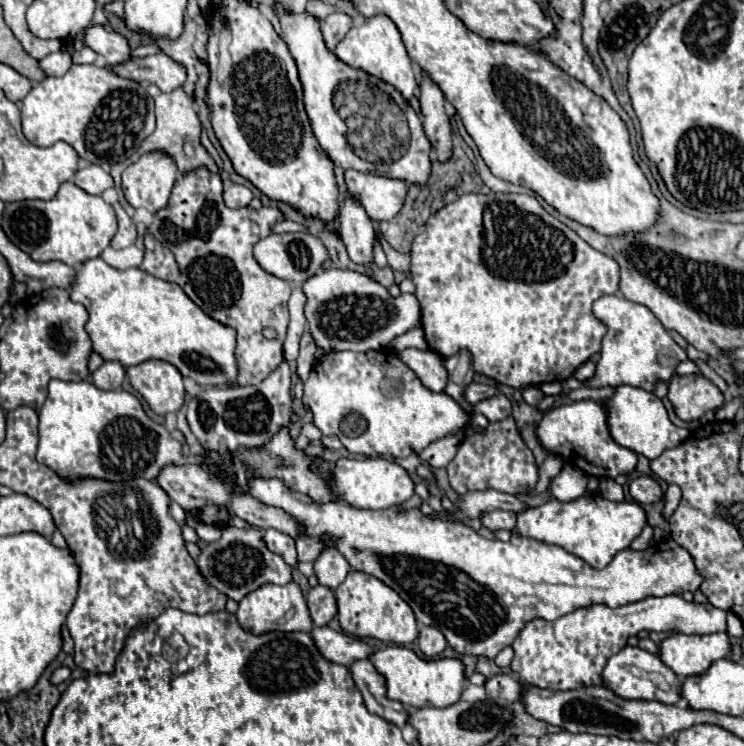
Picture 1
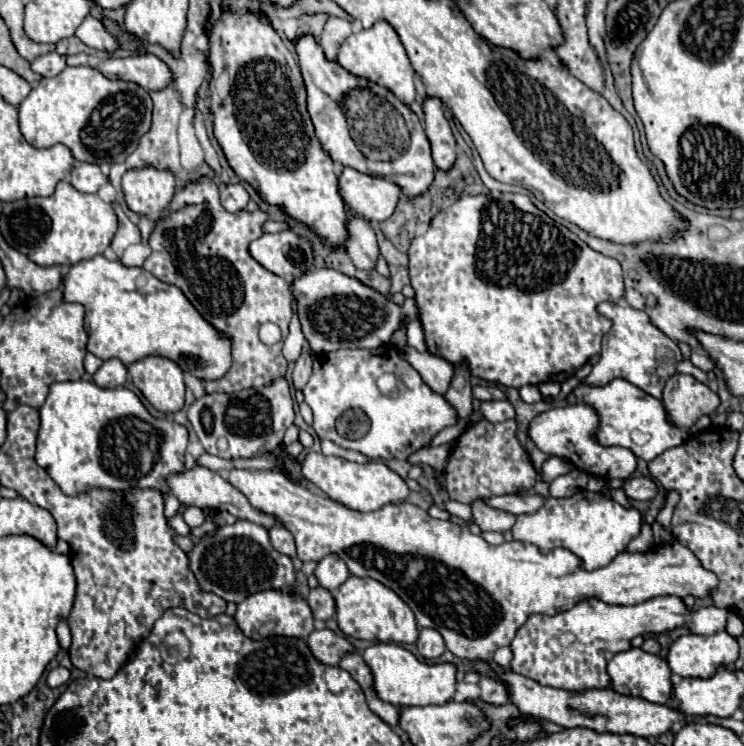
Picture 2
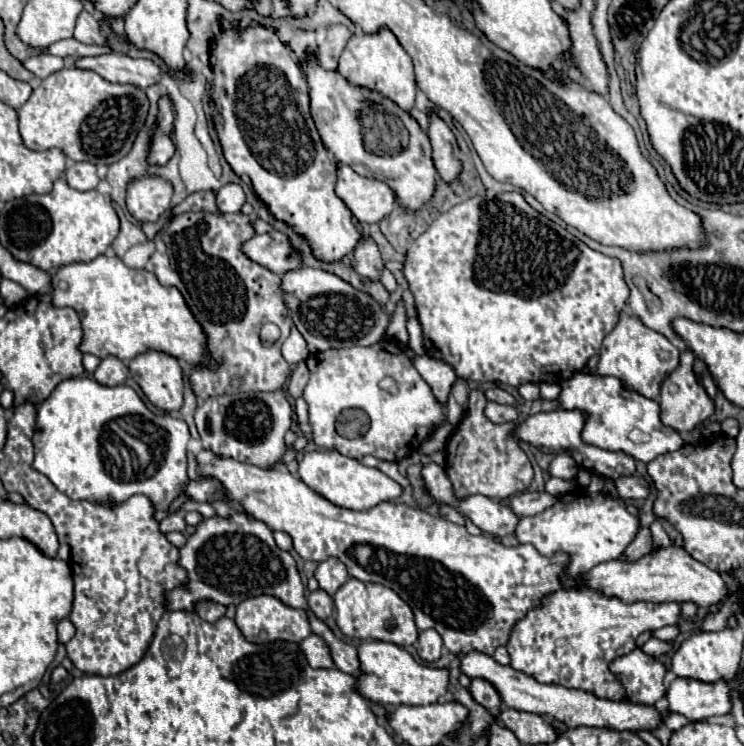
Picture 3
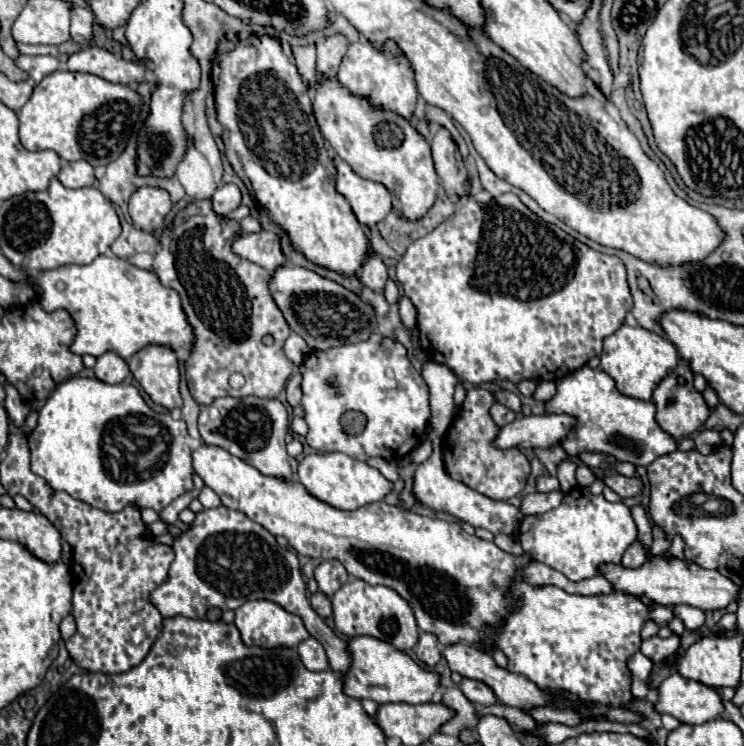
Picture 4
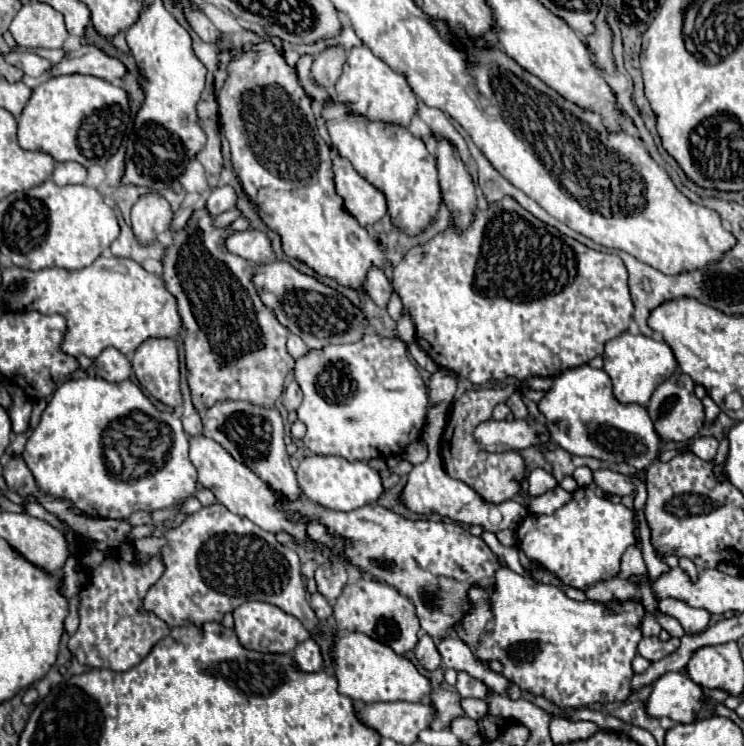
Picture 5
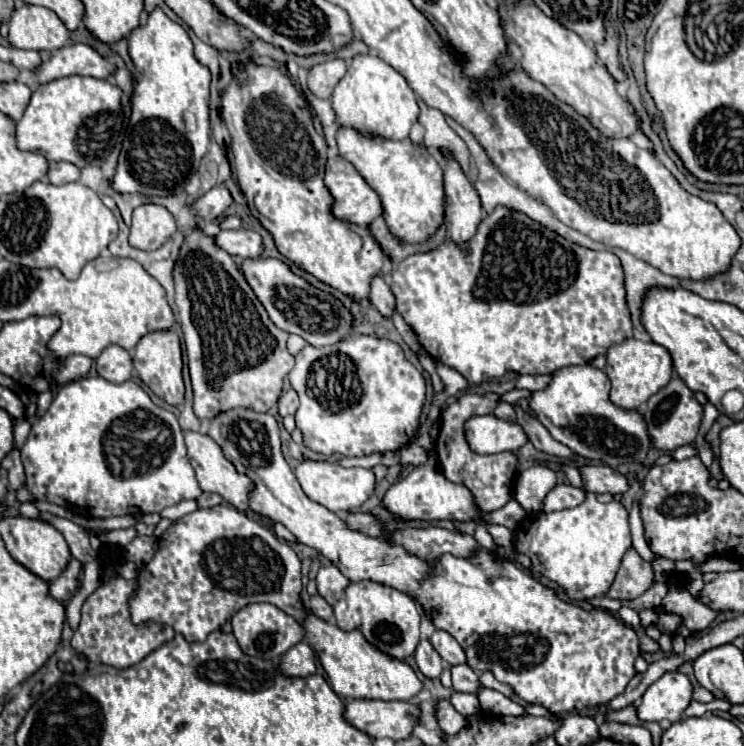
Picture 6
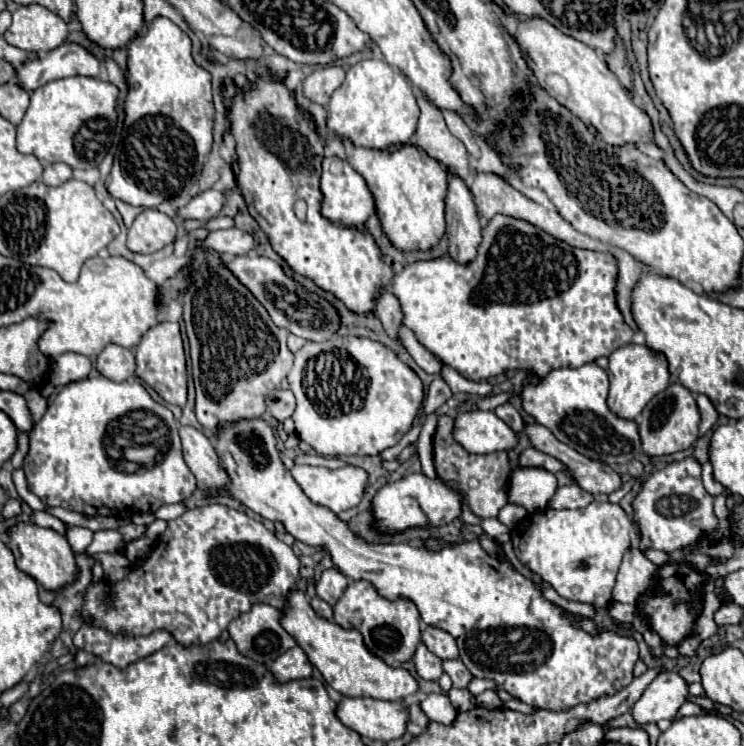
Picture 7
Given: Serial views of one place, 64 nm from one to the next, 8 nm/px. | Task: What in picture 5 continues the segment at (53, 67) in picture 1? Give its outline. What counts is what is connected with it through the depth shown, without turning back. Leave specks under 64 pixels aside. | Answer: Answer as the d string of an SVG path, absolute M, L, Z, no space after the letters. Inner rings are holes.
M12 50L10 54L4 54L4 60L8 64L20 68L28 76L42 76L44 72L48 72L52 68L52 64L48 60L34 54L32 50L24 50L24 52L14 52Z

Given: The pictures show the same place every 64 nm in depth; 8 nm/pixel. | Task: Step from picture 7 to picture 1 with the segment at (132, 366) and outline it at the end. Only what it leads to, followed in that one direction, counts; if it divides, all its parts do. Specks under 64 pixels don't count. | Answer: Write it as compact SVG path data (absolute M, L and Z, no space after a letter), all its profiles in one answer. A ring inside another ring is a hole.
M116 360L112 362L104 362L94 374L92 374L92 382L102 388L102 390L118 390L122 386L126 378L126 372L124 372L124 366Z

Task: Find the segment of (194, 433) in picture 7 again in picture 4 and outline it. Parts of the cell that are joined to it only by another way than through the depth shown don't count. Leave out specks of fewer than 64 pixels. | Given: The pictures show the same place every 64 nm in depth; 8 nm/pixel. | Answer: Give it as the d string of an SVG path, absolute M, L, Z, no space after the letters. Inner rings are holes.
M202 444L192 452L194 472L204 480L208 488L212 488L222 504L230 510L244 512L250 520L264 526L274 536L286 536L292 548L298 554L310 558L324 560L340 560L348 574L362 578L368 584L382 584L396 590L414 610L418 620L418 628L434 634L442 646L466 640L472 646L478 646L482 640L482 626L496 626L498 620L510 610L510 600L506 598L506 590L510 588L510 580L514 576L516 566L524 566L530 556L514 556L500 550L494 542L486 542L474 534L466 534L458 522L446 522L438 518L426 518L402 510L398 506L390 506L386 502L374 502L362 506L352 512L336 510L326 502L310 496L306 488L302 488L296 480L278 480L272 476L262 476L254 466L242 462L220 446Z

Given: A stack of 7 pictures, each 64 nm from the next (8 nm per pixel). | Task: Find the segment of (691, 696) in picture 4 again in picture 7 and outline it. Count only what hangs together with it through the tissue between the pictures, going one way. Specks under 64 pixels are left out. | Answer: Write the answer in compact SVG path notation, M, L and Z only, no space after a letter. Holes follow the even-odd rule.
M660 672L652 684L642 692L642 696L632 706L632 716L636 724L644 726L658 722L662 718L672 720L678 708L686 702L688 686L676 672Z

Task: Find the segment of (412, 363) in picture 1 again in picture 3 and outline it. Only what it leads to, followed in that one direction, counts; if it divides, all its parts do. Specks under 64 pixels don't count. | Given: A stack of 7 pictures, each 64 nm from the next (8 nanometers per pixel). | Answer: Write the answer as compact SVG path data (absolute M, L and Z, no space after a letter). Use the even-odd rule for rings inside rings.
M426 354L424 356L416 356L414 358L414 366L420 372L420 376L426 380L426 384L432 388L434 398L442 406L446 406L450 390L452 390L452 386L456 382L454 368L450 368L446 362L434 360L434 358L426 356Z

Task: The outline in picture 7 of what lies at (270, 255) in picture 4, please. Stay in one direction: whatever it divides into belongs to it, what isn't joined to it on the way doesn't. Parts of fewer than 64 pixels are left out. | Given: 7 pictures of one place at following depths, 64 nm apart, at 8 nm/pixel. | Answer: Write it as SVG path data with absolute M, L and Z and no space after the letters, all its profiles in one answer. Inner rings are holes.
M238 228L214 230L200 244L200 248L208 248L208 250L214 250L214 252L226 254L226 256L248 254L252 250L252 246L254 246L252 236L244 230L238 230Z

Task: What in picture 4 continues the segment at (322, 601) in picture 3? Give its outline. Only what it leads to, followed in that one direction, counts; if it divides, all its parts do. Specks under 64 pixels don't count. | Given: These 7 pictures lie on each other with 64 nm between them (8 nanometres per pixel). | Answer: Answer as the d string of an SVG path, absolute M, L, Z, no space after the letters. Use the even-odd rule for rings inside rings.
M322 592L312 594L310 596L310 604L312 604L312 608L316 610L316 614L320 618L330 618L332 616L332 604L330 604L330 600Z

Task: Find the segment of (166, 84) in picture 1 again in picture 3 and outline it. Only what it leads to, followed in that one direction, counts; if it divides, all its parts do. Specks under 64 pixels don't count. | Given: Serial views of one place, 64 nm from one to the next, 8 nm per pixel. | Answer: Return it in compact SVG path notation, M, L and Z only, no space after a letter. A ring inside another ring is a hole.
M100 54L100 56L84 56L78 58L76 68L92 70L106 78L108 82L132 84L138 88L146 88L160 78L160 68L150 60L134 60L124 54Z

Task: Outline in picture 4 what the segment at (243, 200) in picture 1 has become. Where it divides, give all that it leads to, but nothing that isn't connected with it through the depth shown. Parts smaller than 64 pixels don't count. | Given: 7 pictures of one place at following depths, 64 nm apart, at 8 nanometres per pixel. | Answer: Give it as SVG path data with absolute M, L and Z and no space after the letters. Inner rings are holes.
M224 184L224 186L218 186L216 192L212 194L212 210L220 216L232 212L234 208L240 206L240 190L236 184Z

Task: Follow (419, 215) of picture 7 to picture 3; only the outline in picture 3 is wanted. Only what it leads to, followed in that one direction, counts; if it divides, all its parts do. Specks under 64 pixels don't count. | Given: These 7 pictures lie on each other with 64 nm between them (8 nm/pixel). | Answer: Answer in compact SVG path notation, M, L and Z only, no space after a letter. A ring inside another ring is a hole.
M314 56L308 58L306 80L308 80L308 86L310 86L312 118L316 122L316 128L320 132L322 142L326 144L328 150L332 150L336 160L342 162L342 164L348 164L360 176L386 182L394 190L396 202L404 210L408 210L408 212L422 210L422 206L426 206L436 192L436 168L432 164L430 140L420 130L418 122L410 114L402 112L394 102L380 98L376 92L366 92L364 88L354 88L352 84L346 84L346 80L342 80L342 76L338 76L338 72L328 72L322 66L318 66ZM364 102L380 104L380 106L384 106L384 110L388 114L398 116L404 122L404 126L410 134L410 142L400 154L396 154L396 156L376 156L376 154L372 154L364 148L364 126L362 126Z

